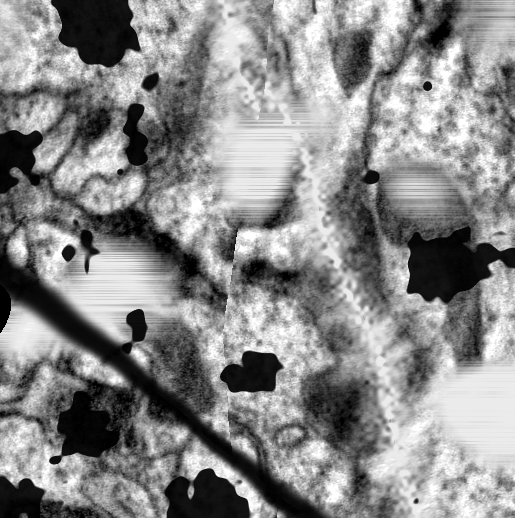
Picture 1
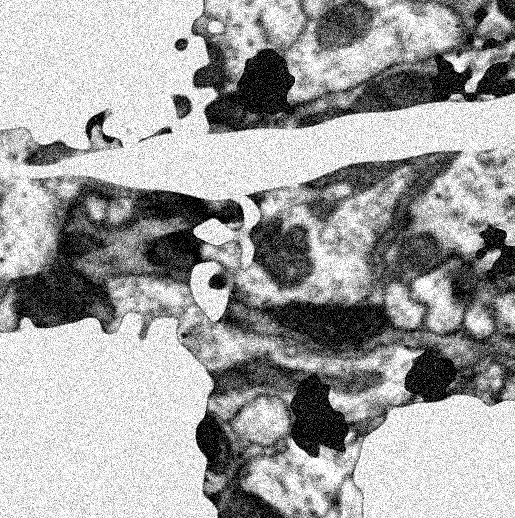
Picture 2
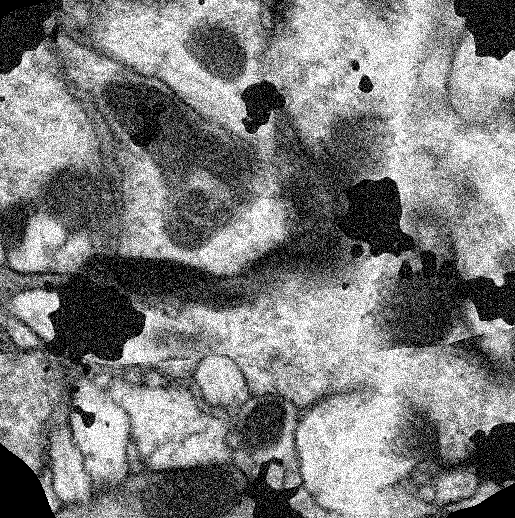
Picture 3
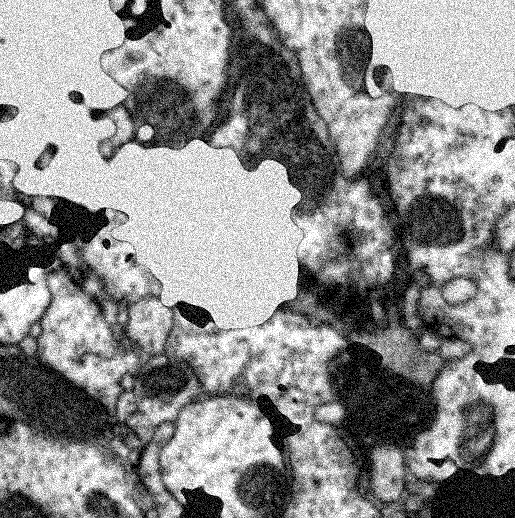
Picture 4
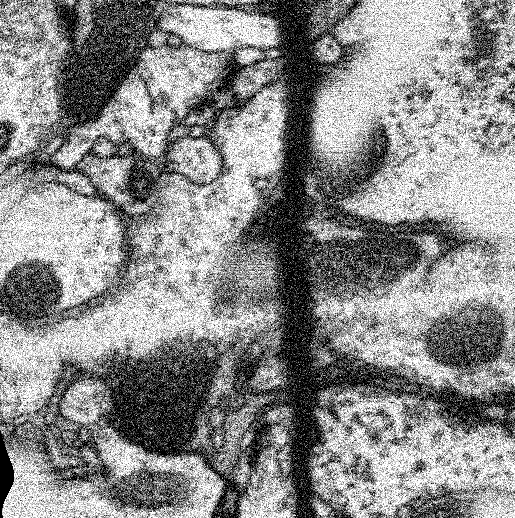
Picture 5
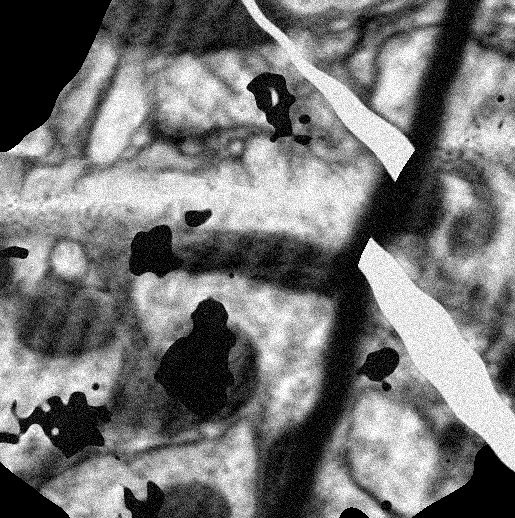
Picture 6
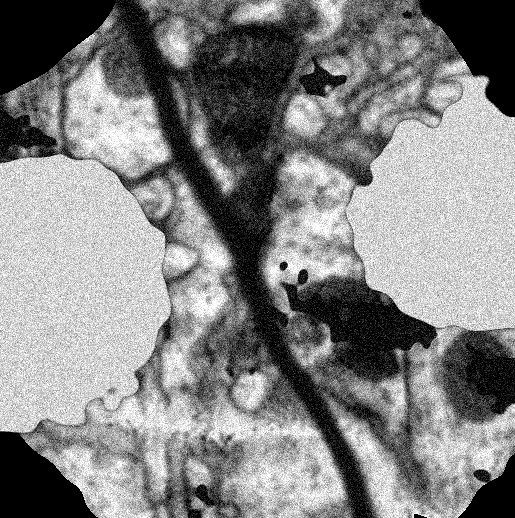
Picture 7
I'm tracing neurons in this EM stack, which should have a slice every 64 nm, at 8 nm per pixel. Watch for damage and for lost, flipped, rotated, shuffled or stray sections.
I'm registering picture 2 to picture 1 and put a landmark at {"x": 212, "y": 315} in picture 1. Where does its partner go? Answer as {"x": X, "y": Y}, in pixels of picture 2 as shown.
{"x": 249, "y": 327}

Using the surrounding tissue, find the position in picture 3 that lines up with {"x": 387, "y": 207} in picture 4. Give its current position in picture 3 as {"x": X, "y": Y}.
{"x": 317, "y": 156}

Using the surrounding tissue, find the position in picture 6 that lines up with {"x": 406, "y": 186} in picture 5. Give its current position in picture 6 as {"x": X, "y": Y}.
{"x": 57, "y": 387}

